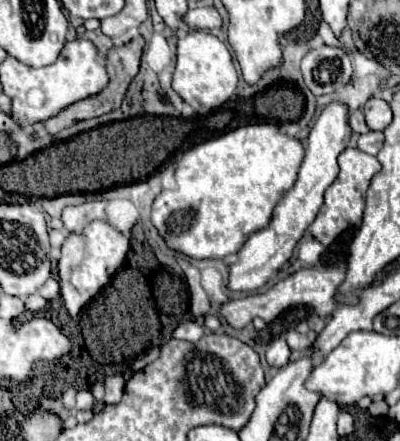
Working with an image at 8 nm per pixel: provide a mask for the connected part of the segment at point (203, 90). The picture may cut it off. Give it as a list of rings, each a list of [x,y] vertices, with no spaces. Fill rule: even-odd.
[[[195,30],[177,40],[177,68],[173,72],[173,90],[199,116],[221,108],[237,88],[237,70],[233,66],[227,46],[207,30]]]

